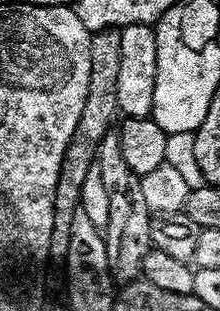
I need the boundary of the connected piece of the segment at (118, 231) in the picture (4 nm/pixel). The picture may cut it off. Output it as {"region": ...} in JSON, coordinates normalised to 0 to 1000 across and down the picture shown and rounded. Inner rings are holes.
{"region":[[[505,415],[464,447],[441,498],[441,537],[464,559],[482,624],[495,630],[486,723],[473,733],[486,775],[486,814],[509,830],[509,862],[559,900],[614,894],[650,862],[664,814],[686,804],[691,682],[664,653],[645,611],[645,569],[582,531],[555,492],[550,447],[532,418]]]}

